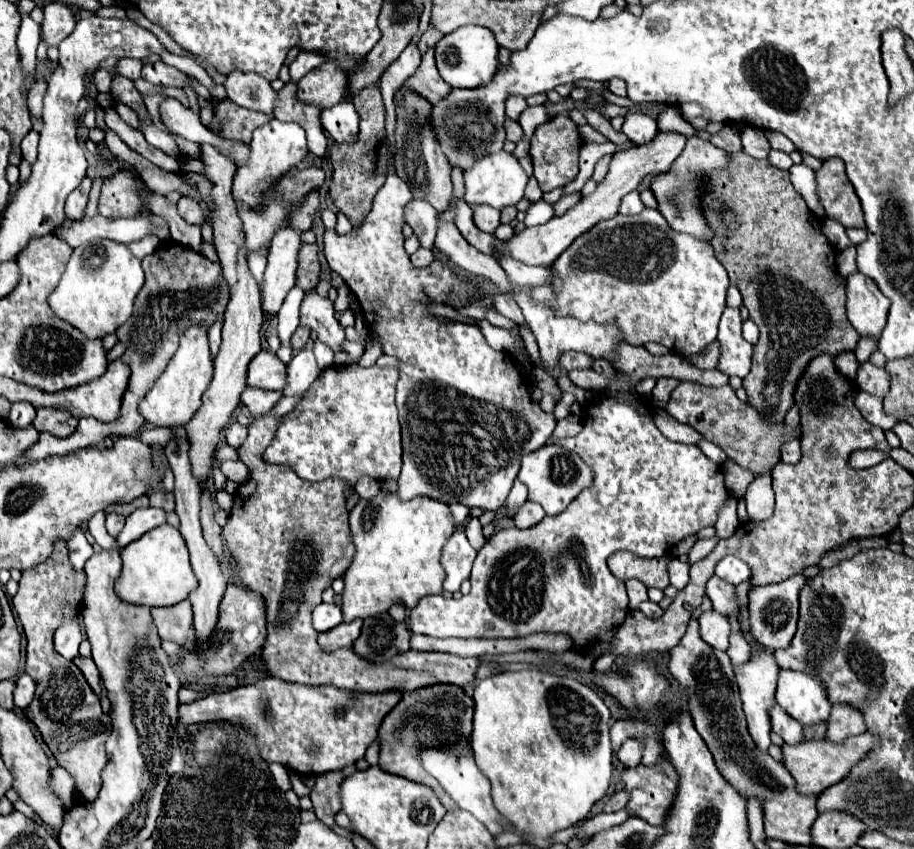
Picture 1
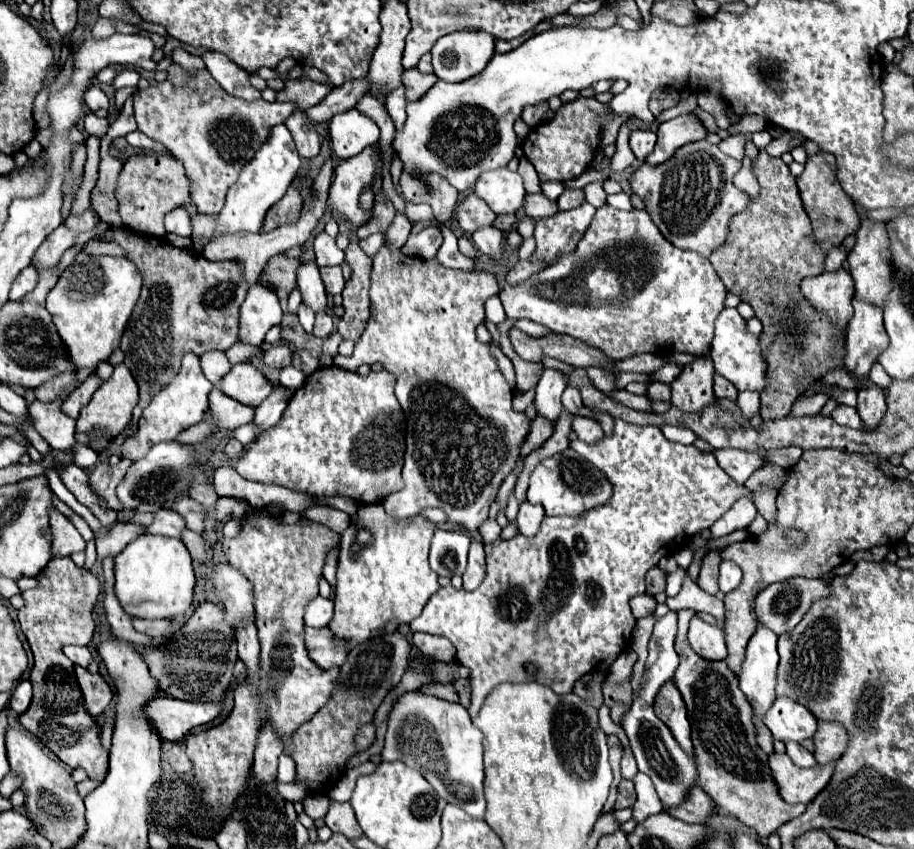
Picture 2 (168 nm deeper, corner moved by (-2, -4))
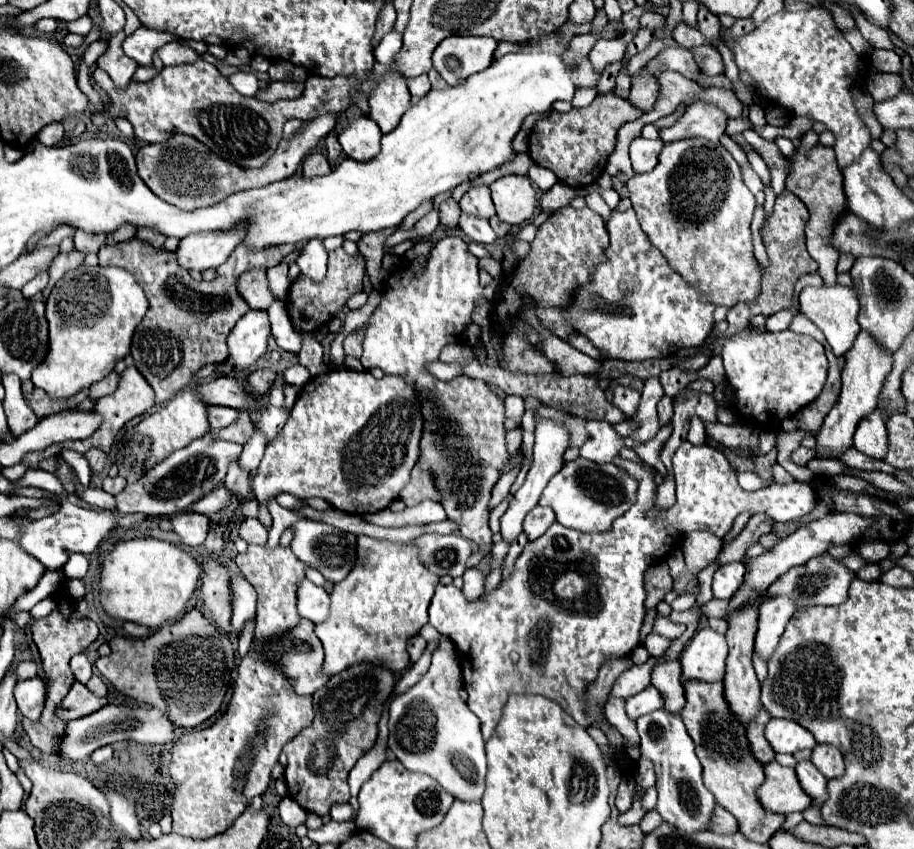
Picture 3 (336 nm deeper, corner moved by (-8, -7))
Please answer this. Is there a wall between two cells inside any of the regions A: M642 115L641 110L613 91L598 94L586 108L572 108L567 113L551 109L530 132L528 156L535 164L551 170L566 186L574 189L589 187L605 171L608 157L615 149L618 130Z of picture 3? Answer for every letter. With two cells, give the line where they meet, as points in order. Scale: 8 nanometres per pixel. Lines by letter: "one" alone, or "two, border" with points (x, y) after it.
A: one

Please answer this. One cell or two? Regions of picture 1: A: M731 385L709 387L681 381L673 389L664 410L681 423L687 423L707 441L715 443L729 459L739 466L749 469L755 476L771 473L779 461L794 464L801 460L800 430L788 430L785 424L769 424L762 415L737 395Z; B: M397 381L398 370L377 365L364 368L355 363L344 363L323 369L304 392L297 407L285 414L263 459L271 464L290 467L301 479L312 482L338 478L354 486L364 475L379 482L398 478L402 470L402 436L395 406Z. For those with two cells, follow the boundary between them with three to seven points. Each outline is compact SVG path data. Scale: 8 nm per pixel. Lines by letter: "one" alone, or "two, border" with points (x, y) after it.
A: two, border (799, 438), (790, 438), (779, 448), (780, 460)
B: one

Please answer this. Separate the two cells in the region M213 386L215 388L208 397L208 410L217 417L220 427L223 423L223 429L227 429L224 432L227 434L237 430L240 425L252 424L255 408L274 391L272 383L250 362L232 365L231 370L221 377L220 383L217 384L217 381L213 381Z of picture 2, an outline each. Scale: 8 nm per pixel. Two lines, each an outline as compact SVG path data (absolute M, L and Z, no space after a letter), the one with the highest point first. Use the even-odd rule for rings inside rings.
M250 362L232 365L231 370L221 377L217 388L227 397L254 408L274 391L272 383Z
M213 381L213 386L215 388L208 397L208 410L217 417L220 427L223 423L223 429L227 429L225 433L231 434L240 425L252 424L255 414L254 407L245 406L224 395L217 388L217 381Z

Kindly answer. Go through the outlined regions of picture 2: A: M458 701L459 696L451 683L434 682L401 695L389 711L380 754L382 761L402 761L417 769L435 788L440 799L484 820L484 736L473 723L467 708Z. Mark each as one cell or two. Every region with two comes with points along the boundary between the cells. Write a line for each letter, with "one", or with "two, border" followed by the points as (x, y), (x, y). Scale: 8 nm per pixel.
A: two, border (417, 690), (425, 694), (432, 694), (446, 700), (458, 702)

